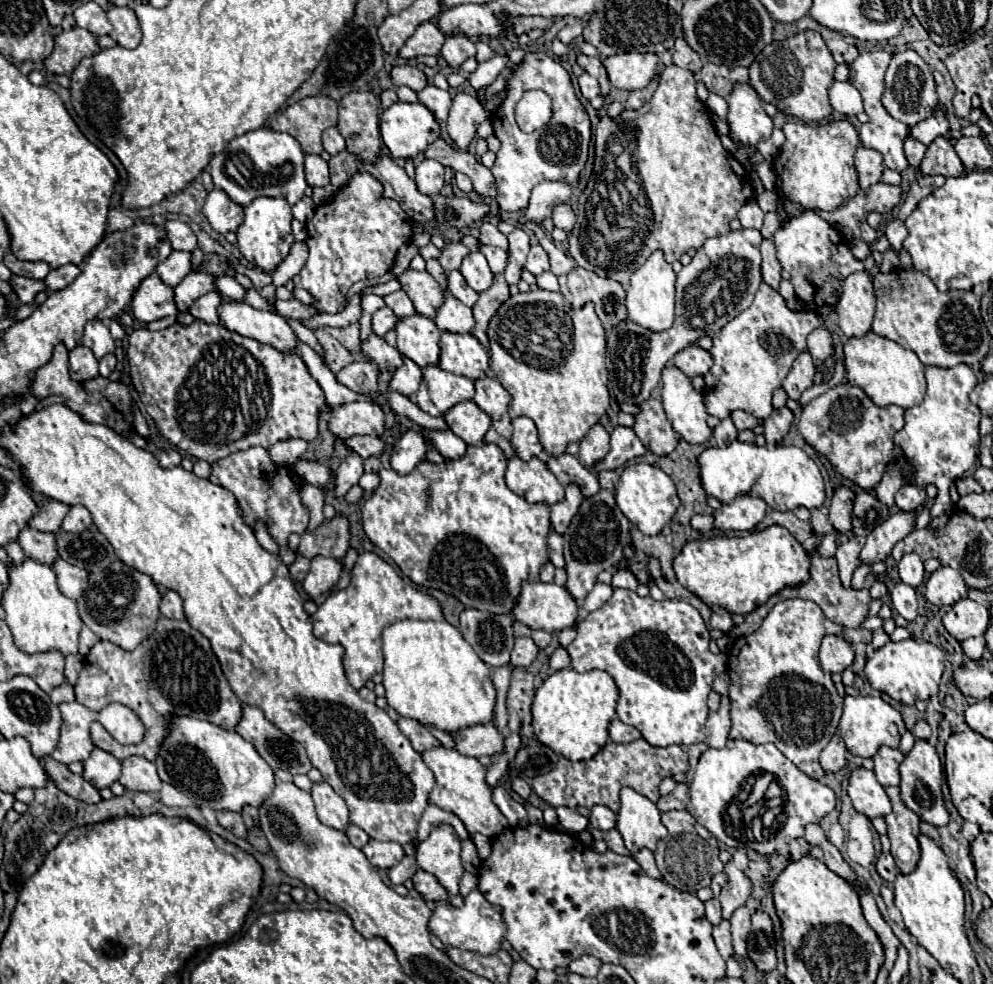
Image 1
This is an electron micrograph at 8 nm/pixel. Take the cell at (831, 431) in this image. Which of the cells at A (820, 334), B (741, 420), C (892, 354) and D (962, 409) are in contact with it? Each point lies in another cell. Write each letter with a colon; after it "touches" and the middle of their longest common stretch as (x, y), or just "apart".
A: apart
B: apart
C: touches (872, 400)
D: touches (896, 432)

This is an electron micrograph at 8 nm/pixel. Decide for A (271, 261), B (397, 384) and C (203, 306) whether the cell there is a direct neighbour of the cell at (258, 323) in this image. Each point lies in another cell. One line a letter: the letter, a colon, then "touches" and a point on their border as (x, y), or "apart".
A: apart
B: apart
C: touches (219, 314)

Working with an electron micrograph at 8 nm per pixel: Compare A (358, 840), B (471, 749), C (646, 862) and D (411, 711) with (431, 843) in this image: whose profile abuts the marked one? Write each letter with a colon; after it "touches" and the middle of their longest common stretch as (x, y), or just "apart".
A: apart
B: apart
C: apart
D: apart

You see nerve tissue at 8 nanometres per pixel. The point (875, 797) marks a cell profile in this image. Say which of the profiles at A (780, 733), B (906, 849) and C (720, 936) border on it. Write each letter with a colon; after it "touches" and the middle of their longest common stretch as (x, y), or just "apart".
A: apart
B: touches (889, 800)
C: apart

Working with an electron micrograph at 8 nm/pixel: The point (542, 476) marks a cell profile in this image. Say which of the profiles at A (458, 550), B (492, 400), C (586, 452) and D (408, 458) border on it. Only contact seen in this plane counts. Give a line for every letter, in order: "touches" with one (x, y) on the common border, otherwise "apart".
A: touches (517, 493)
B: apart
C: apart
D: apart

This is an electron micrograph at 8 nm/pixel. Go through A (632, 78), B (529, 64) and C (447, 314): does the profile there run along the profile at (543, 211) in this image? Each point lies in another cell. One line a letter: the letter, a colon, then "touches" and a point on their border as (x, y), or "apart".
A: apart
B: touches (543, 181)
C: apart

